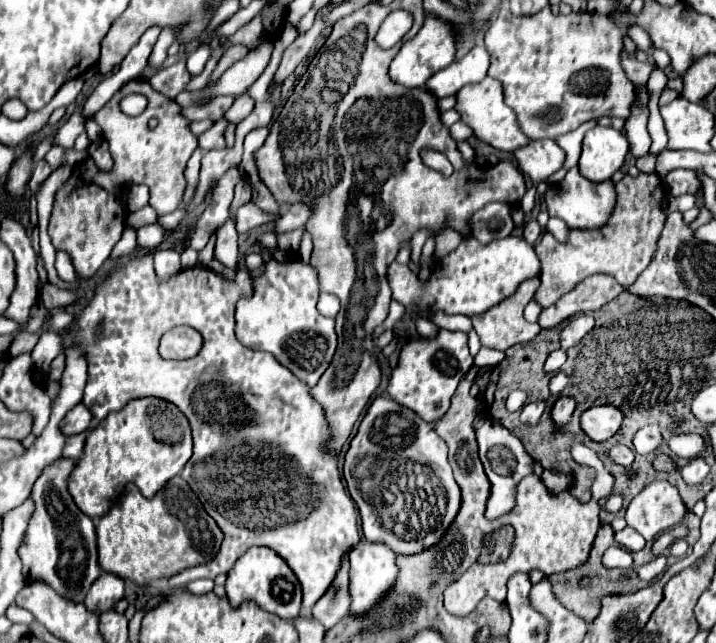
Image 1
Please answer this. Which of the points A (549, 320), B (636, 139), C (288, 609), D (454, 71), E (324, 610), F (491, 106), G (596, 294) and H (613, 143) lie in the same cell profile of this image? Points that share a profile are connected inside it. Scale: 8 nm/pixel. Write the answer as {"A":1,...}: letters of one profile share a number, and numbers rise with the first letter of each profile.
{"A":1,"B":2,"C":3,"D":4,"E":5,"F":6,"G":1,"H":7}

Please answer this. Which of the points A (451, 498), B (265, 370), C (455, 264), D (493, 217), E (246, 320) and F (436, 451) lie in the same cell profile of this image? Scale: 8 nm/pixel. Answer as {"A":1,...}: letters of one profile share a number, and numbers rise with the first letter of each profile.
{"A":1,"B":2,"C":3,"D":4,"E":5,"F":1}

